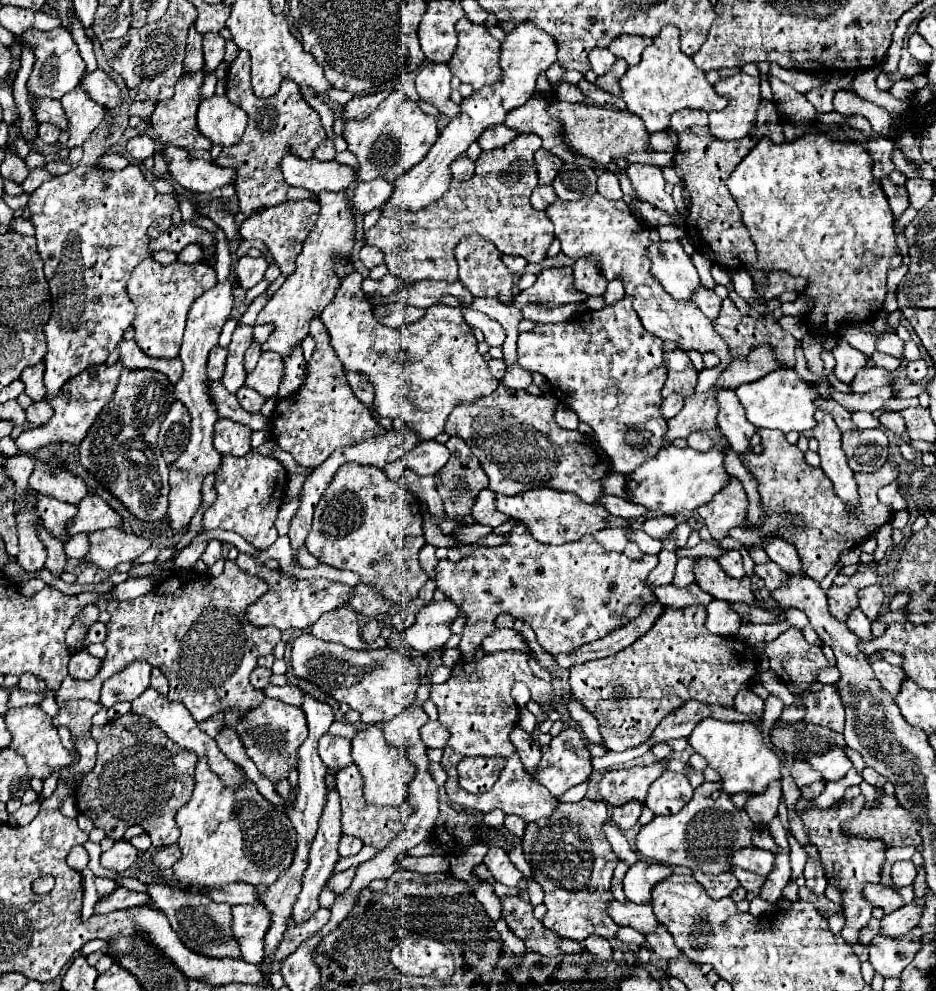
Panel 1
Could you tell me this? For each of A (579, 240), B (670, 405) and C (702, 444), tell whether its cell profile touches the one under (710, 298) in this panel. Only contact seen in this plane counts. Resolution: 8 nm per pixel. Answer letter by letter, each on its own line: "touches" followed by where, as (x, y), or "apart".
A: touches (702, 311)
B: apart
C: apart

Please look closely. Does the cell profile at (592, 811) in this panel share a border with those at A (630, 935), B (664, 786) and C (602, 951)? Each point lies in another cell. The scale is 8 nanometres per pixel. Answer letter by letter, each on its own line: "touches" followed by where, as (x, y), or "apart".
A: touches (616, 933)
B: apart
C: touches (598, 936)

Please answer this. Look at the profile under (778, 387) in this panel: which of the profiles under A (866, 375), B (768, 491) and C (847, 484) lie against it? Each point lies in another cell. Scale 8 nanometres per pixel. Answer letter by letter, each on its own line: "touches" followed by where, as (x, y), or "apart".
A: apart
B: touches (773, 429)
C: touches (815, 418)

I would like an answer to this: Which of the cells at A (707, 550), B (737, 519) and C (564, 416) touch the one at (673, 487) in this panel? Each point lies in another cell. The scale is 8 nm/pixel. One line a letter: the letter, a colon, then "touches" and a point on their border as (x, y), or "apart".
A: apart
B: touches (716, 493)
C: apart

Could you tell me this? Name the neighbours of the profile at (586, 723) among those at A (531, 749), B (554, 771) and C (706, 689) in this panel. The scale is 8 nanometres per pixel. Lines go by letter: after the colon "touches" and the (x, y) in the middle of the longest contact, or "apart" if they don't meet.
A: apart
B: touches (580, 733)
C: touches (595, 717)

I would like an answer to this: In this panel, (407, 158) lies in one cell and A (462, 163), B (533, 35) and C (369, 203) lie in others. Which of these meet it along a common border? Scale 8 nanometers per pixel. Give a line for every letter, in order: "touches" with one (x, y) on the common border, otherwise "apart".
A: apart
B: touches (422, 159)
C: touches (377, 178)

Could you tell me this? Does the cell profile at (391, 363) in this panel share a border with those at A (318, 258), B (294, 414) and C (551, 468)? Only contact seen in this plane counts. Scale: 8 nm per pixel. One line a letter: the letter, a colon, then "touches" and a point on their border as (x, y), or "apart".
A: touches (333, 298)
B: touches (331, 344)
C: touches (466, 401)

